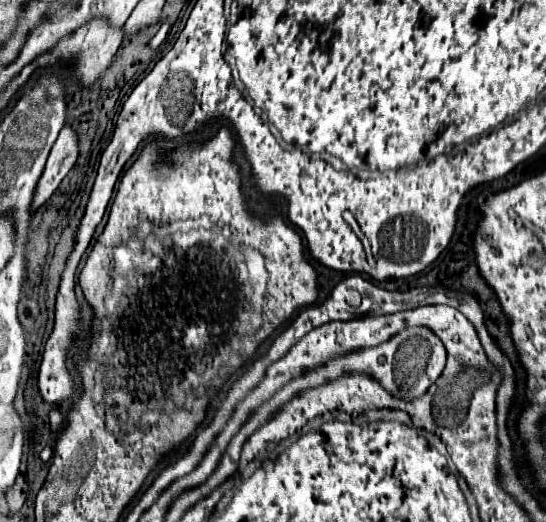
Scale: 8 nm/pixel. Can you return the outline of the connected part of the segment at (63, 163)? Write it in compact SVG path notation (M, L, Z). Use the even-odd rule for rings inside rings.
M66 125L50 151L46 169L38 181L38 191L34 191L34 205L30 205L32 215L36 213L38 207L42 207L52 197L52 193L58 189L60 181L74 167L76 157L78 157L78 137L76 137L76 131Z

